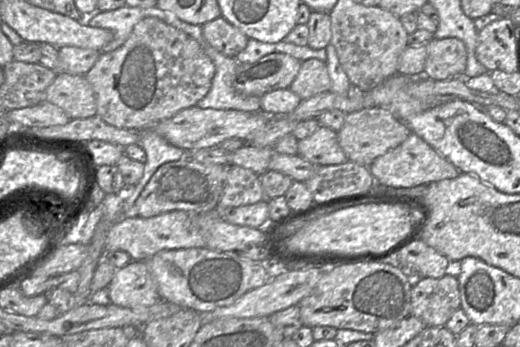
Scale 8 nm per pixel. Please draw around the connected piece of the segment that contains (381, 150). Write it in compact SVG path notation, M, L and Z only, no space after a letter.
M365 107L346 114L343 127L337 132L339 144L347 160L369 167L373 161L398 147L411 134L406 123L385 107Z

